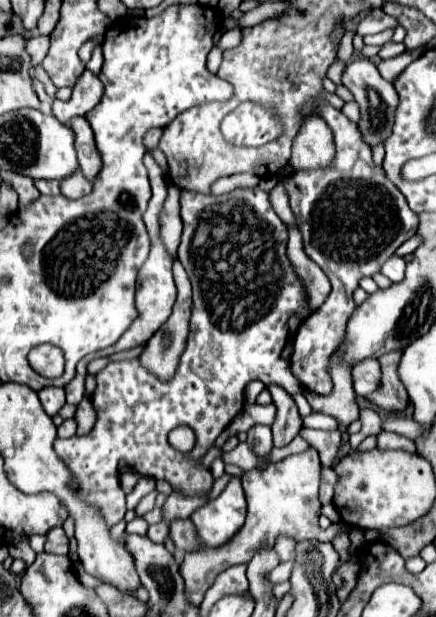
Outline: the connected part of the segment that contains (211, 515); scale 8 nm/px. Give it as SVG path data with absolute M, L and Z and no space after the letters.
M233 478L215 500L211 500L195 514L191 514L191 520L196 526L203 548L199 551L219 548L225 542L229 542L243 528L245 514L247 514L247 504L241 480Z

